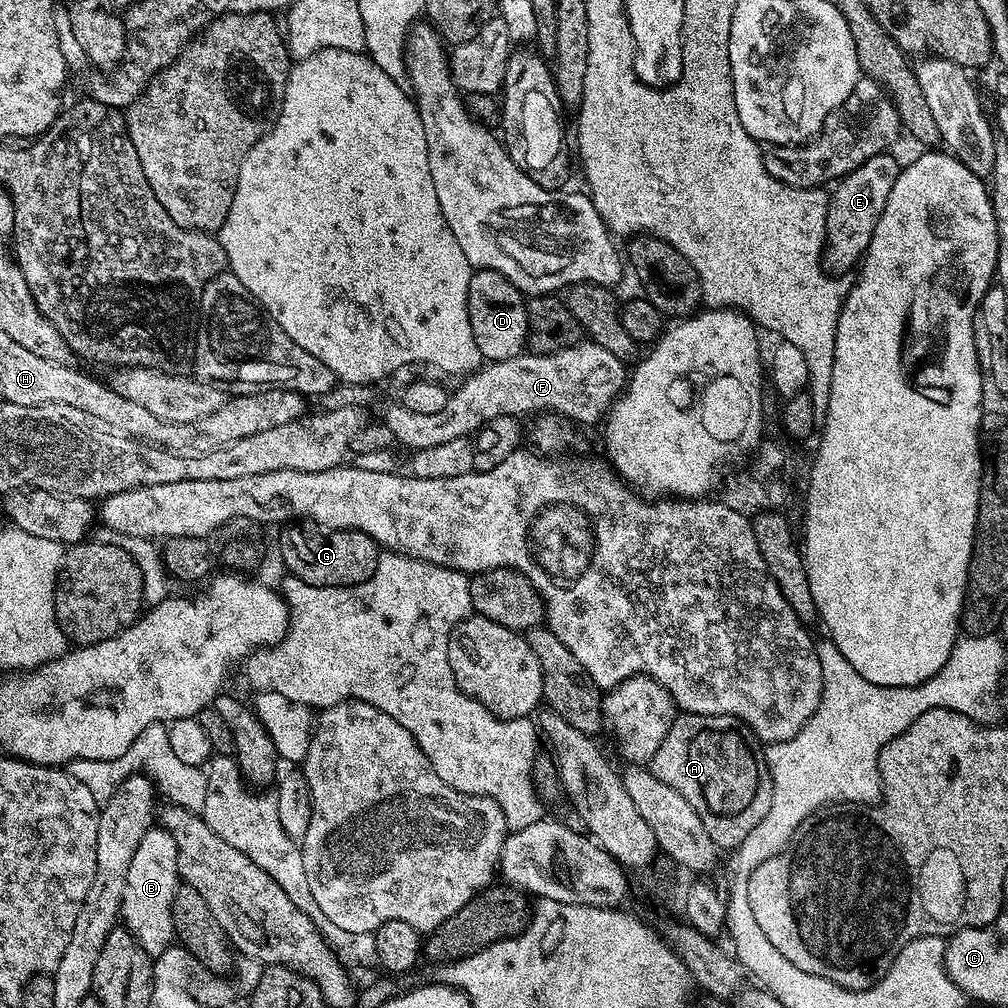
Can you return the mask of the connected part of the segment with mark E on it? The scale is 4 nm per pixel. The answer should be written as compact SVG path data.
M881 154L862 162L862 166L840 178L831 189L822 257L829 273L844 274L840 272L848 272L852 267L853 271L863 261L872 241L874 226L878 226L882 210L886 210L886 198L890 198L890 190L894 190L901 167L901 161L896 161L892 154Z

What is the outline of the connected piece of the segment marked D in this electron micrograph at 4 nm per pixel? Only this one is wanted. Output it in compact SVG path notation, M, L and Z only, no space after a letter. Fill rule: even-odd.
M478 268L473 271L468 291L468 317L474 342L478 342L478 350L485 361L509 360L525 351L528 342L528 300L525 293L519 292L514 282L502 278L498 270Z

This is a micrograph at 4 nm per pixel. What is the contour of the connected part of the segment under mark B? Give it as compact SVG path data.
M162 826L149 828L130 862L130 874L126 874L126 890L120 910L123 927L134 934L138 946L142 946L142 950L146 950L150 957L160 956L166 949L173 947L176 931L172 907L180 883L178 846L174 838Z

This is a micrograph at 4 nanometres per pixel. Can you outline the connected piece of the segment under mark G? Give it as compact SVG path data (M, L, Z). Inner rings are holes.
M305 519L281 527L279 532L280 556L288 567L287 571L302 582L310 582L310 586L349 588L366 582L374 570L378 570L382 549L365 532L355 532L349 528L327 528Z

